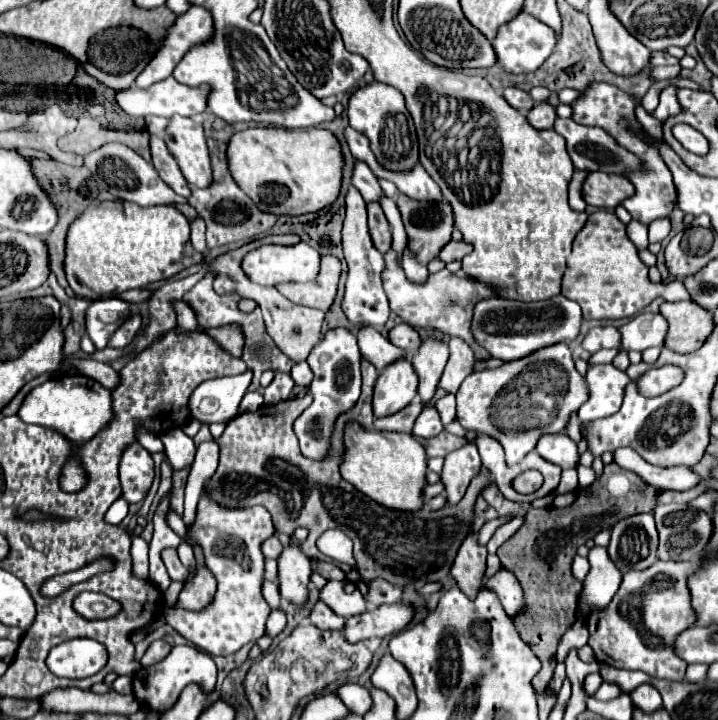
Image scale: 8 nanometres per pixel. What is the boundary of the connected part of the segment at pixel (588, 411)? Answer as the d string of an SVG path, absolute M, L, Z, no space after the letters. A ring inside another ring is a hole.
M592 364L586 370L586 384L590 390L590 398L578 412L580 420L610 416L620 410L624 384L628 384L626 372L620 372L612 364Z

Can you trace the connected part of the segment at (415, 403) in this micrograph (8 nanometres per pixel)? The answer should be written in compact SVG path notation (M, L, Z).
M418 398L412 400L406 410L398 410L396 414L390 414L388 418L376 418L374 420L374 428L376 430L394 430L394 432L410 432L412 424L416 420L416 416L420 414L420 410L424 408L424 402L420 402Z

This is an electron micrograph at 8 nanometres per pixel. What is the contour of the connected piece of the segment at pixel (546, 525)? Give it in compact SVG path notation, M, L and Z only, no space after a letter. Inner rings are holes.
M606 464L604 474L598 482L594 482L586 490L576 490L576 502L570 508L530 508L526 514L524 526L508 538L498 548L498 558L504 568L512 570L514 576L520 580L524 590L524 614L518 614L514 620L516 632L520 638L530 646L530 650L542 662L542 670L534 676L532 686L536 692L544 690L552 678L556 666L556 648L562 634L574 624L576 620L576 604L578 592L582 590L582 582L578 582L570 574L570 562L576 554L576 548L584 544L590 536L596 536L602 528L612 528L618 520L638 514L638 512L652 512L656 490L644 484L636 474L622 470L620 466ZM614 474L624 474L630 480L630 490L624 496L610 496L606 490L606 482Z

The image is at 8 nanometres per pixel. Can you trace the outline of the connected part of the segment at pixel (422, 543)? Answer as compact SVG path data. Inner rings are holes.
M310 394L274 406L262 406L256 412L244 412L232 418L226 424L224 434L218 438L220 464L216 474L206 482L208 496L228 508L260 504L272 514L274 526L280 526L280 532L284 534L292 534L298 526L308 528L310 534L302 546L304 554L312 560L322 560L322 554L316 548L318 536L330 528L340 528L354 542L356 566L364 582L370 582L372 578L388 578L388 582L406 586L448 578L456 550L472 530L472 506L490 480L488 470L482 468L468 486L466 496L456 506L446 504L440 510L420 508L414 512L388 510L360 494L340 476L338 432L332 434L328 458L316 462L300 454L292 422L308 408L308 402L312 402Z

